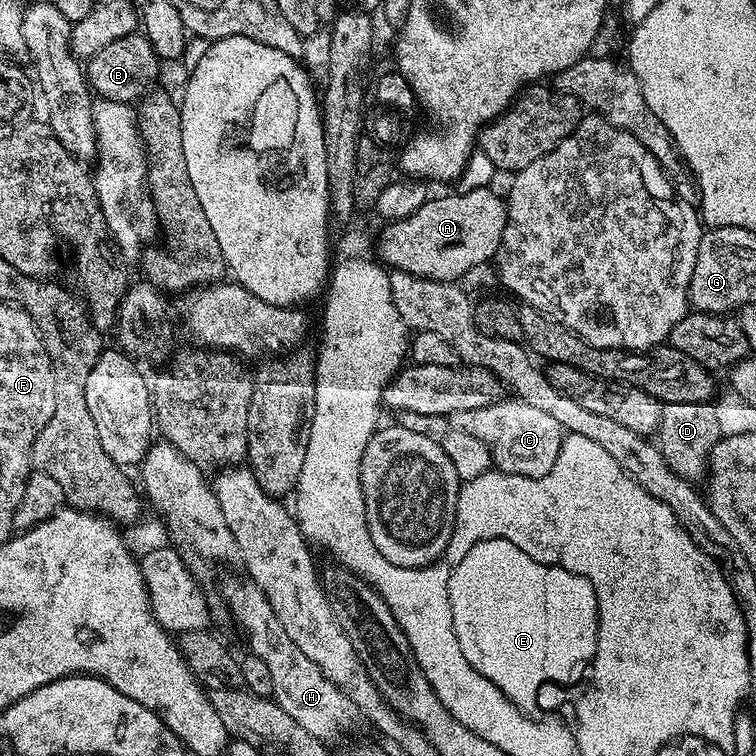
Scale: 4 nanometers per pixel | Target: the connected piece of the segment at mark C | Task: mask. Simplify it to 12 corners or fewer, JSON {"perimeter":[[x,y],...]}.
{"perimeter":[[501,398],[454,419],[499,471],[550,474],[566,435],[553,416]]}

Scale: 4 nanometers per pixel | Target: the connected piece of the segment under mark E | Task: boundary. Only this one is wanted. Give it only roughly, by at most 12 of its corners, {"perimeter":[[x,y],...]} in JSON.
{"perimeter":[[474,537],[450,623],[516,710],[591,655],[585,576]]}

